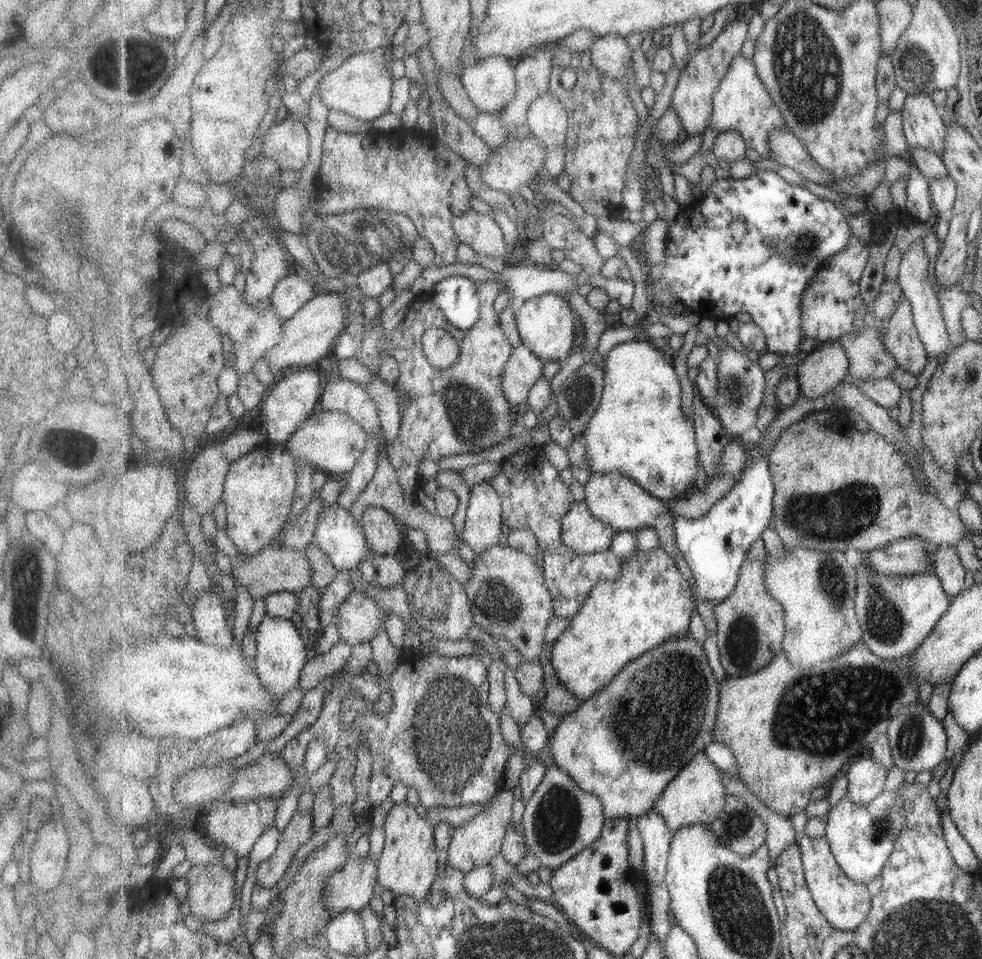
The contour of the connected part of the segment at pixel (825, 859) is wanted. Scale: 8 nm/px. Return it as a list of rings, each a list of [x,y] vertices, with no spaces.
[[[801,834],[798,836],[798,843],[803,853],[804,873],[808,887],[822,913],[834,927],[841,930],[850,931],[859,928],[859,925],[870,916],[873,907],[873,896],[869,887],[847,876],[839,866],[826,836],[813,838]]]

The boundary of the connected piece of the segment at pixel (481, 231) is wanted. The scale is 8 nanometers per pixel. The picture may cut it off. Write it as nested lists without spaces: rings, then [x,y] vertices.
[[[474,209],[455,217],[453,228],[457,231],[461,242],[472,246],[479,255],[509,258],[504,230],[500,224],[489,215],[483,215]]]

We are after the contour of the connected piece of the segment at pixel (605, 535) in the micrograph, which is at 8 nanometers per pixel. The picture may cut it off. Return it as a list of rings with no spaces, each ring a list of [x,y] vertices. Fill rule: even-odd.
[[[585,500],[575,502],[562,523],[562,542],[577,553],[595,554],[610,549],[616,531],[591,514]]]

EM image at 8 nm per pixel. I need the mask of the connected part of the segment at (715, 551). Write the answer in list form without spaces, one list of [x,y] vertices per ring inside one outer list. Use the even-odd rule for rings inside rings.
[[[769,448],[756,454],[742,472],[738,484],[704,518],[691,520],[676,516],[676,543],[690,567],[701,602],[717,606],[729,598],[736,590],[741,567],[747,561],[751,546],[773,525],[776,485],[770,468],[771,451]]]

